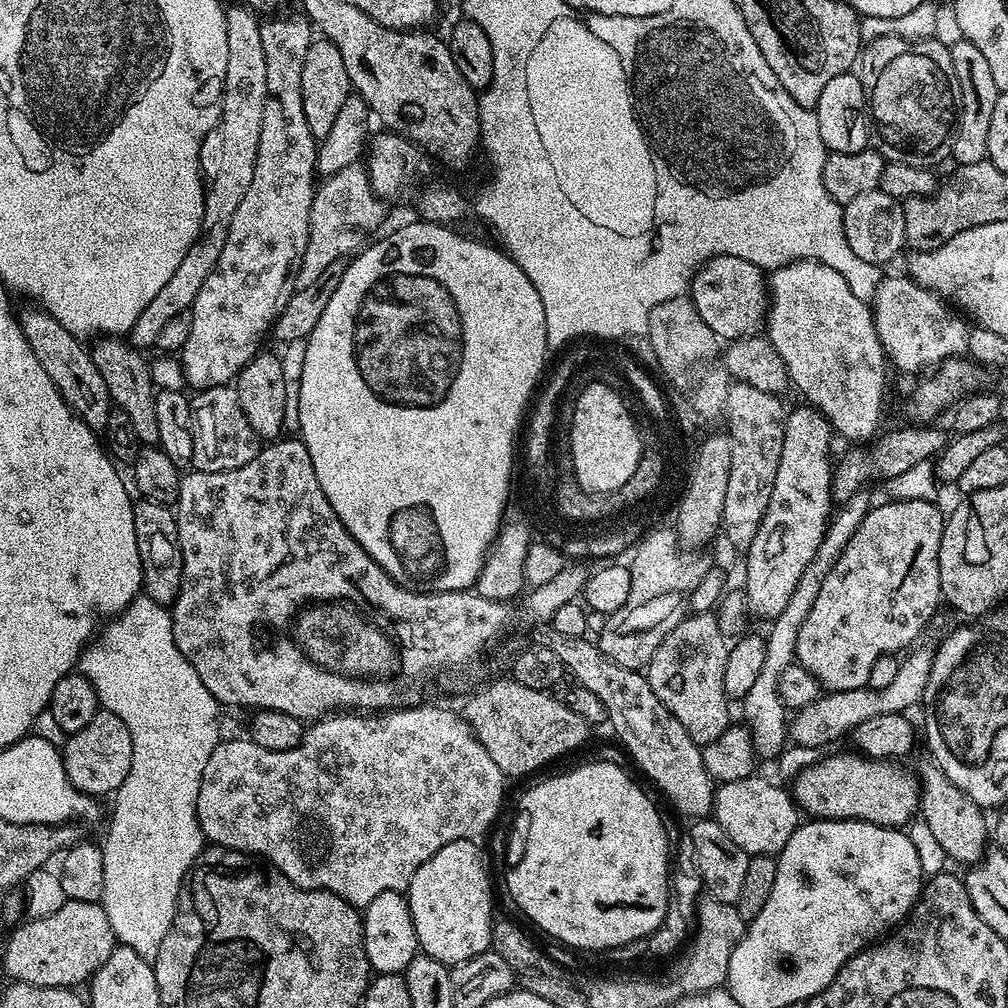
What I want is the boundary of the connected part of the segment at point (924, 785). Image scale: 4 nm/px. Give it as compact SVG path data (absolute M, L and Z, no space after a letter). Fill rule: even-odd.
M927 762L918 768L920 781L920 811L919 819L930 826L934 839L942 845L942 850L953 861L971 866L977 864L984 857L984 853L990 844L990 824L984 821L985 809L967 796L934 762Z

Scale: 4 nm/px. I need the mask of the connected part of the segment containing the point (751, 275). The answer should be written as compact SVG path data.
M715 256L700 265L690 285L692 305L702 314L702 322L714 330L721 341L745 340L765 327L770 288L765 273L754 262L733 256Z

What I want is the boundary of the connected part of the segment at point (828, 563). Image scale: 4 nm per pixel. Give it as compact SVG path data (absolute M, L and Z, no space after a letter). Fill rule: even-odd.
M866 490L855 492L837 507L829 519L827 532L823 536L822 545L818 548L813 562L810 562L810 565L803 571L782 614L773 617L771 621L770 632L767 632L765 637L766 657L761 673L740 700L742 716L745 720L743 723L751 734L752 745L759 759L764 760L764 758L778 755L784 746L784 740L786 744L788 712L780 698L780 676L788 665L795 663L798 630L801 628L802 622L806 620L806 615L809 614L826 574L833 568L834 562L840 557L846 543L853 537L854 531L861 525L862 518L871 508L870 495L871 493Z

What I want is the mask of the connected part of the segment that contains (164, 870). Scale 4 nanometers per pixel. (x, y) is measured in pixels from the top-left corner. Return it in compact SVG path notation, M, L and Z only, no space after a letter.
M143 594L131 600L118 618L99 629L95 639L80 653L78 671L94 686L101 709L118 714L126 722L126 730L130 730L130 742L134 746L130 774L126 774L126 782L114 793L116 805L112 808L112 821L102 839L102 903L117 941L143 960L152 962L158 946L162 946L162 938L166 938L166 930L172 925L180 886L206 847L196 817L196 803L198 786L202 786L202 770L206 770L210 754L214 754L222 739L220 724L216 721L222 708L210 690L202 686L198 670L182 658L174 642L171 611Z

